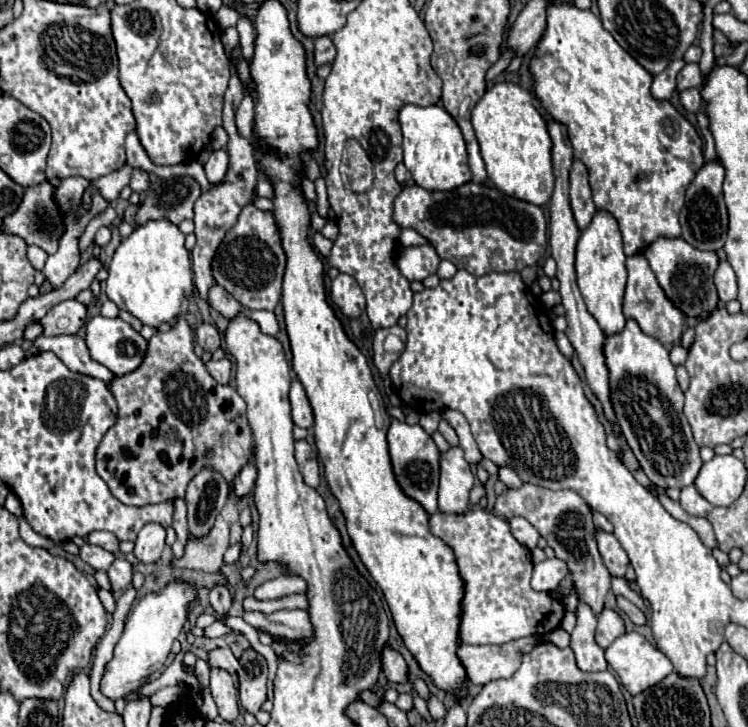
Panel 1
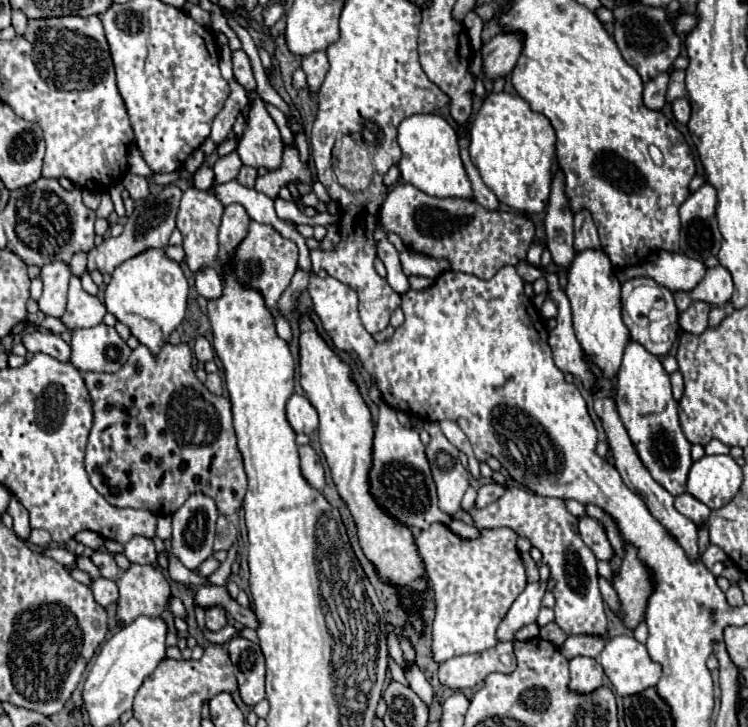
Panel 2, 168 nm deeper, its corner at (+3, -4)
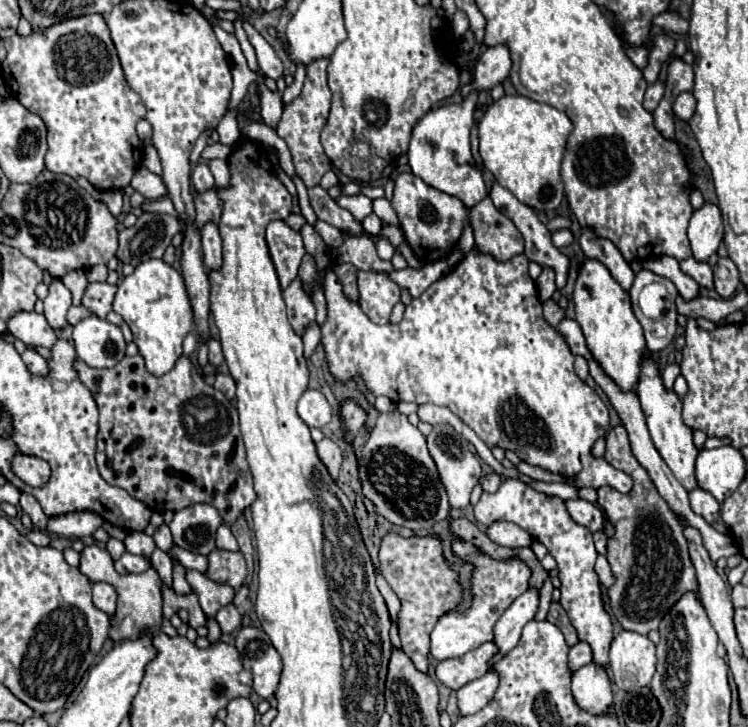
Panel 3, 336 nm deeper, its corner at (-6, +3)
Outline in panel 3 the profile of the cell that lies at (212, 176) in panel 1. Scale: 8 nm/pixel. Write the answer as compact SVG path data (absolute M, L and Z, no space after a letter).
M199 162L199 164L195 166L191 178L193 178L193 186L195 186L197 192L205 192L205 190L209 190L209 188L215 186L213 174L211 174L211 170L209 170L209 166L207 166L205 162Z

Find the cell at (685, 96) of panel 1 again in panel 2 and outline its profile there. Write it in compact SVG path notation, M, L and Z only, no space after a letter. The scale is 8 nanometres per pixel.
M676 99L674 103L672 103L672 111L674 111L674 117L676 117L676 121L678 123L688 123L688 119L690 119L690 103L688 103L688 99Z

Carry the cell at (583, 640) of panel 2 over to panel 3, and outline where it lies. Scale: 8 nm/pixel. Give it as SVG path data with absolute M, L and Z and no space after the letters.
M577 642L569 652L569 668L571 668L571 672L575 672L577 668L589 664L591 660L593 660L593 652L589 650L587 642Z

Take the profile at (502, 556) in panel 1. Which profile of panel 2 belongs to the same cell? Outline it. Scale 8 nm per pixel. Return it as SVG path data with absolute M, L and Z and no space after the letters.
M442 523L422 531L416 539L428 579L436 591L436 619L432 625L432 657L436 663L496 645L496 625L526 587L516 539L518 535L512 529L486 529L480 531L476 541L464 541Z

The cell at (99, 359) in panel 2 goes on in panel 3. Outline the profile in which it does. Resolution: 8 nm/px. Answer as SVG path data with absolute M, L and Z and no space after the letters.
M97 316L83 318L73 328L73 342L79 360L91 368L111 368L125 358L127 342L121 328Z

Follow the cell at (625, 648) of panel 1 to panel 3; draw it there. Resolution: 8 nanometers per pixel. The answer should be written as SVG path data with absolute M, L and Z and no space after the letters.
M623 630L611 642L611 662L613 682L621 690L639 690L649 686L655 674L655 644L637 632Z

